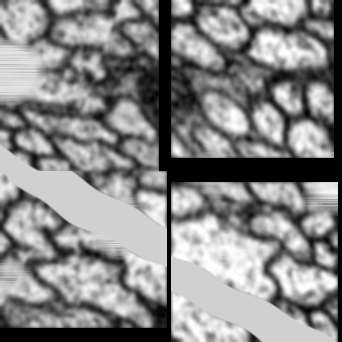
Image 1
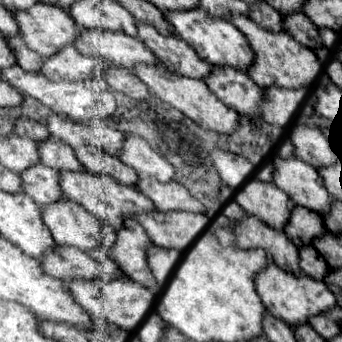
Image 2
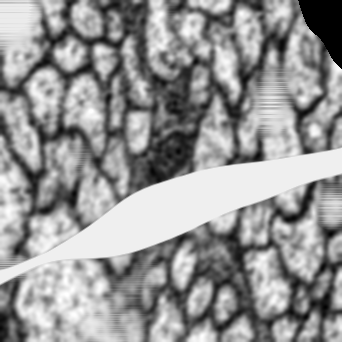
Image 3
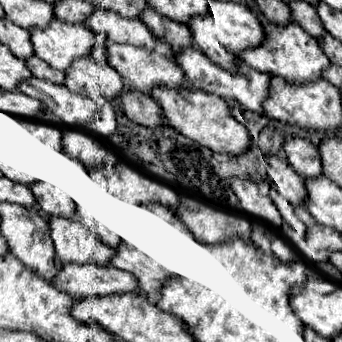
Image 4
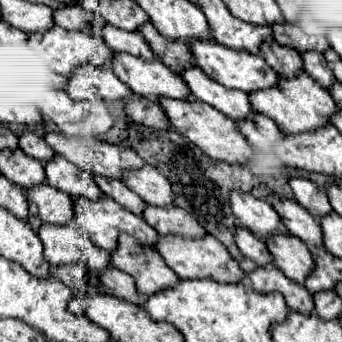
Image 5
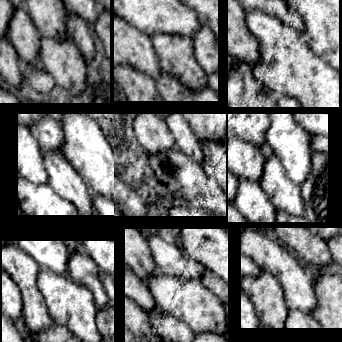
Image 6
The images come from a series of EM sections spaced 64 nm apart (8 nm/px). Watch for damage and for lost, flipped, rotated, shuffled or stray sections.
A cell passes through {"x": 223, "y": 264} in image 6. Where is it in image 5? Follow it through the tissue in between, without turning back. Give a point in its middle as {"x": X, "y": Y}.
{"x": 76, "y": 119}

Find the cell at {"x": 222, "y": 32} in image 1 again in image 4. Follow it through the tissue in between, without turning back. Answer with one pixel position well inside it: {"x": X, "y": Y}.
{"x": 252, "y": 89}

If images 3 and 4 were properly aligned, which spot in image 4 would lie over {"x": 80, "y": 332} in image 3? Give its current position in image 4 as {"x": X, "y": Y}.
{"x": 270, "y": 293}

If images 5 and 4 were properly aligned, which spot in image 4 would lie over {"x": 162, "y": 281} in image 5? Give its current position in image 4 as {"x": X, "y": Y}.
{"x": 175, "y": 280}

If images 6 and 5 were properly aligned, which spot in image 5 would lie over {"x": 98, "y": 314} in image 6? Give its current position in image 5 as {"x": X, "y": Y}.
{"x": 152, "y": 26}

